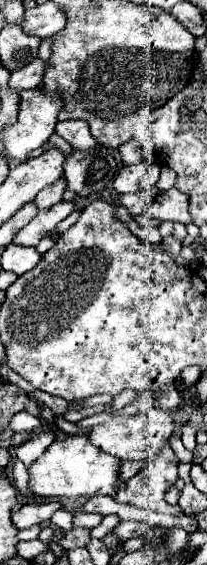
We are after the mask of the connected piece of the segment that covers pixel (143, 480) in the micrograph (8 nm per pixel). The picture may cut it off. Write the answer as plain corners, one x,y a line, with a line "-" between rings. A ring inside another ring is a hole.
166,441
158,457
150,459
150,463
140,473
128,479
126,489
116,493
114,499
118,503
128,503
128,505
134,505
146,511
166,513
170,505
164,501
164,495
178,479
176,465
178,465
178,459
170,443

